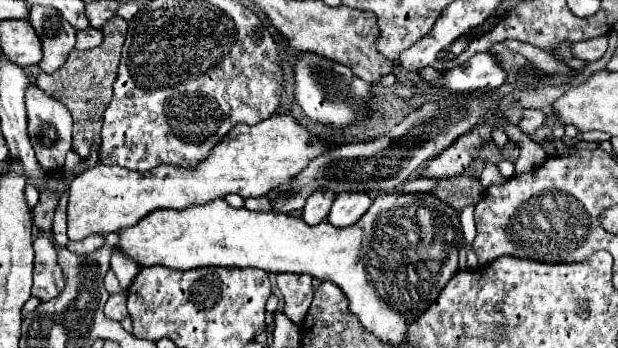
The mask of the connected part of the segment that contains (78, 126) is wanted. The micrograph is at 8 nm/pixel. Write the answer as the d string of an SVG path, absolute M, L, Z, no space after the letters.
M113 17L103 25L103 43L89 51L73 49L67 63L55 71L53 75L39 75L37 87L55 97L57 101L65 103L73 117L73 151L79 157L89 157L93 145L101 145L101 123L103 111L107 109L113 97L113 81L119 67L119 55L127 33L127 21L121 17Z

